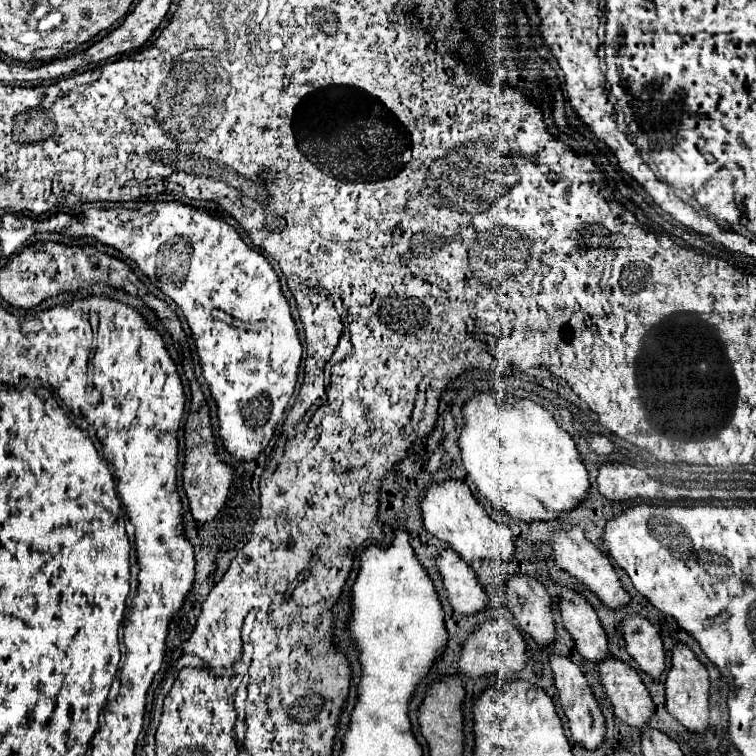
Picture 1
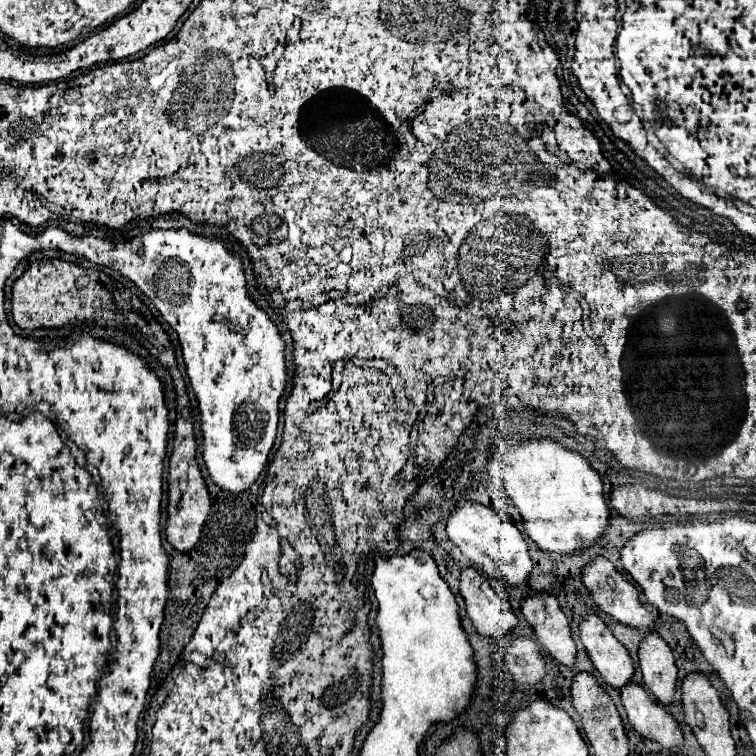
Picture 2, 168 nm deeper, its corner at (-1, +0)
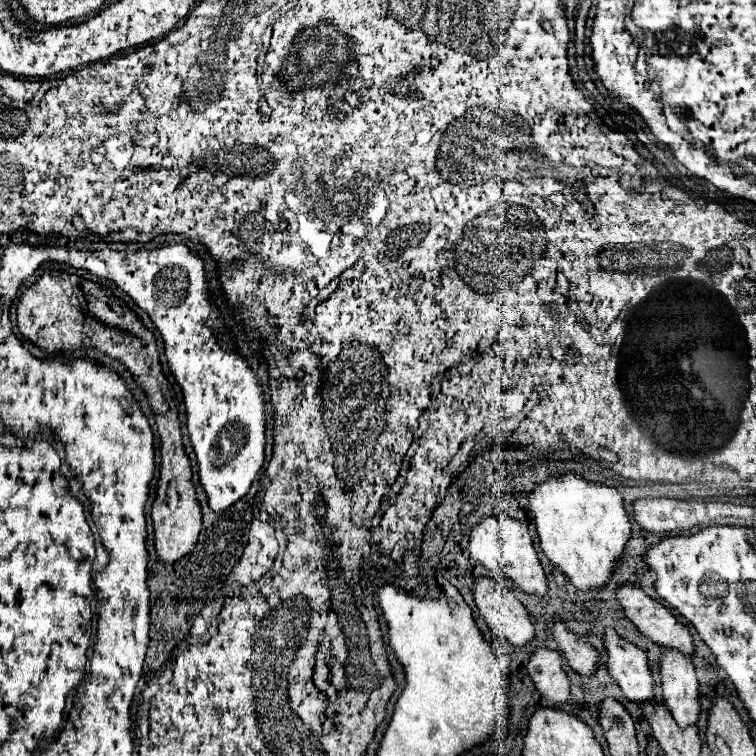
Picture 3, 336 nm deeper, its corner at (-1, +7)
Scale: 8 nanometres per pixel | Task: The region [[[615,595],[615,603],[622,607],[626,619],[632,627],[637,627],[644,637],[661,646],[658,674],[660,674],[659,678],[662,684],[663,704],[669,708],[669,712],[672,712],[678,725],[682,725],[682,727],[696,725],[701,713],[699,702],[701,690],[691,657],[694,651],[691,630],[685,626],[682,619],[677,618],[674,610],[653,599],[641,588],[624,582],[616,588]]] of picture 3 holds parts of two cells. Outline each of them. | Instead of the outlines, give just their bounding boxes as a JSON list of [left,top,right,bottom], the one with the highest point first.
[[615,582,694,655],[658,647,701,725]]

